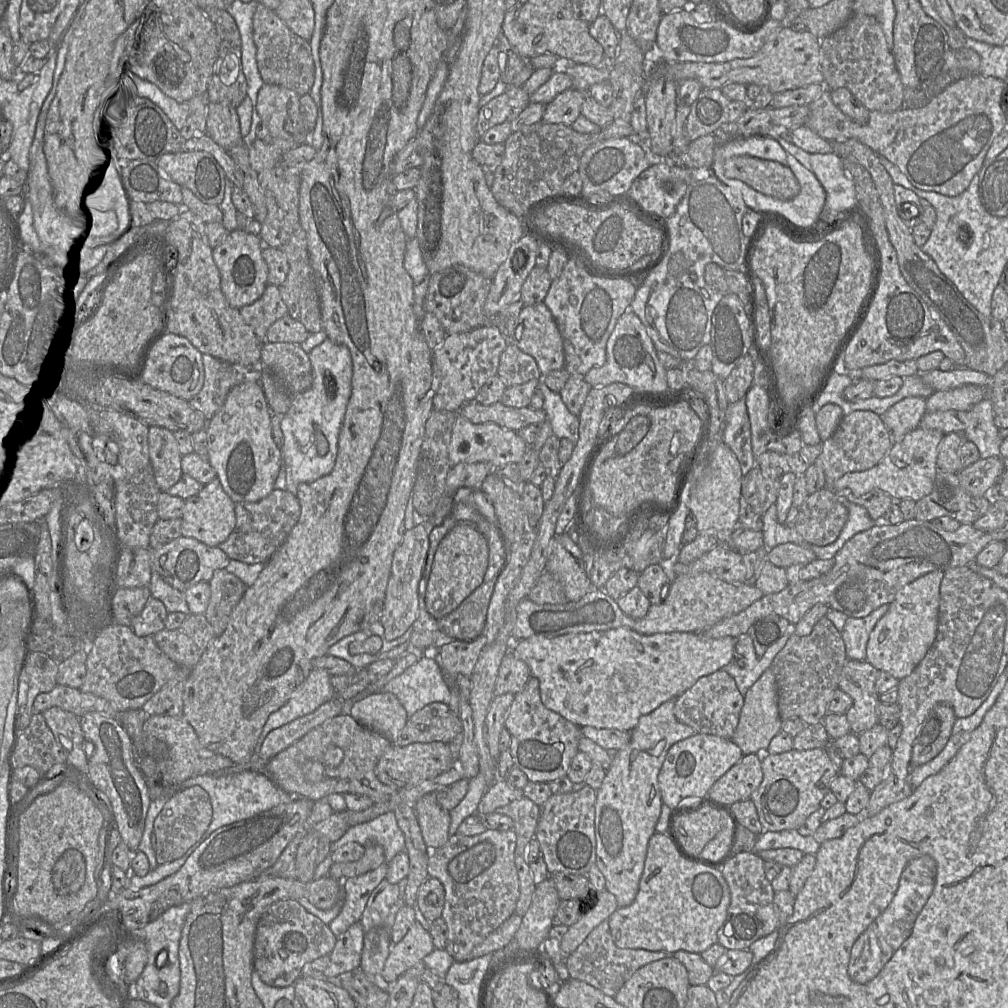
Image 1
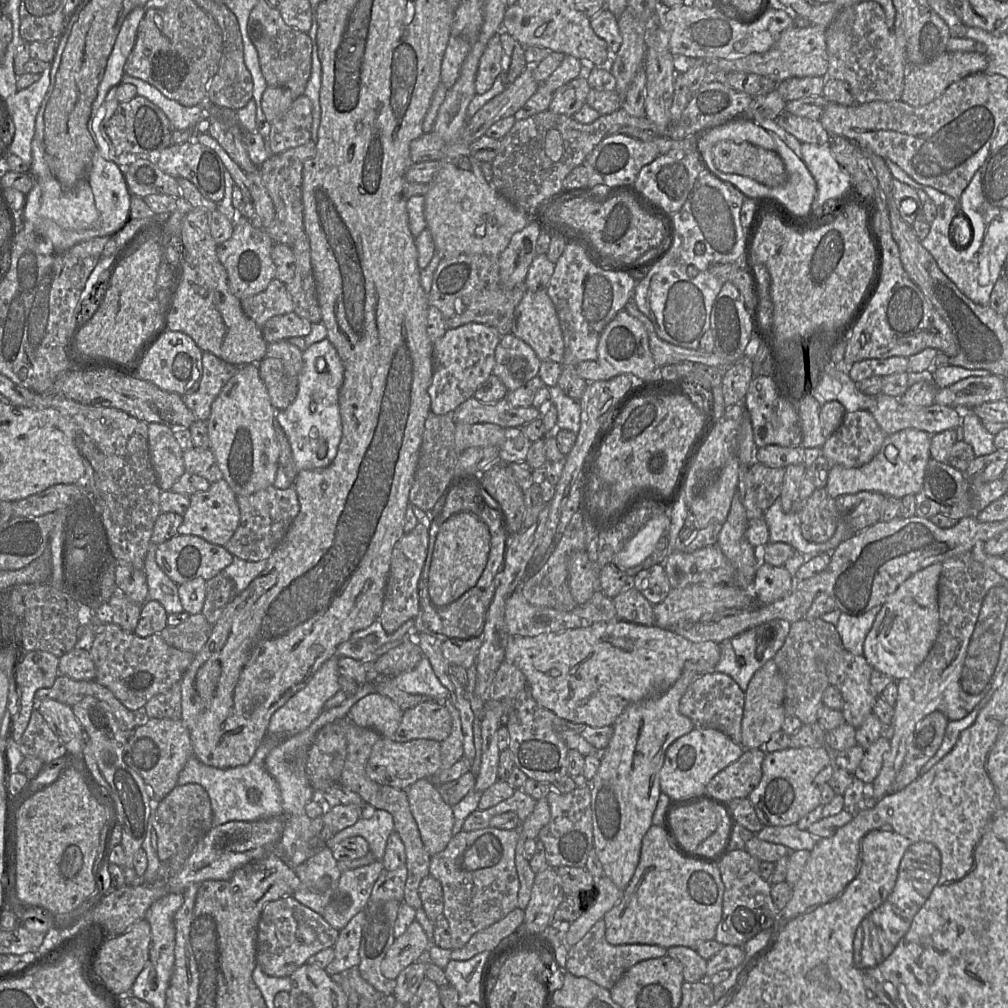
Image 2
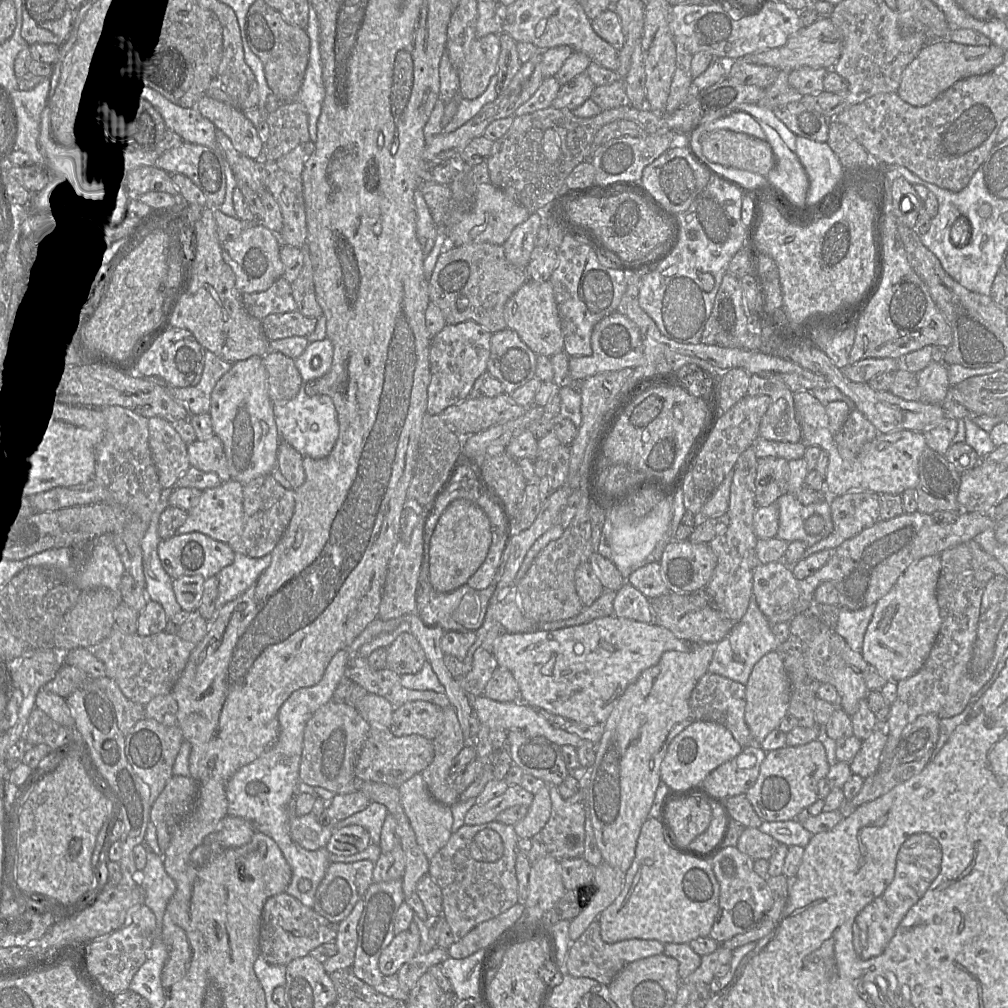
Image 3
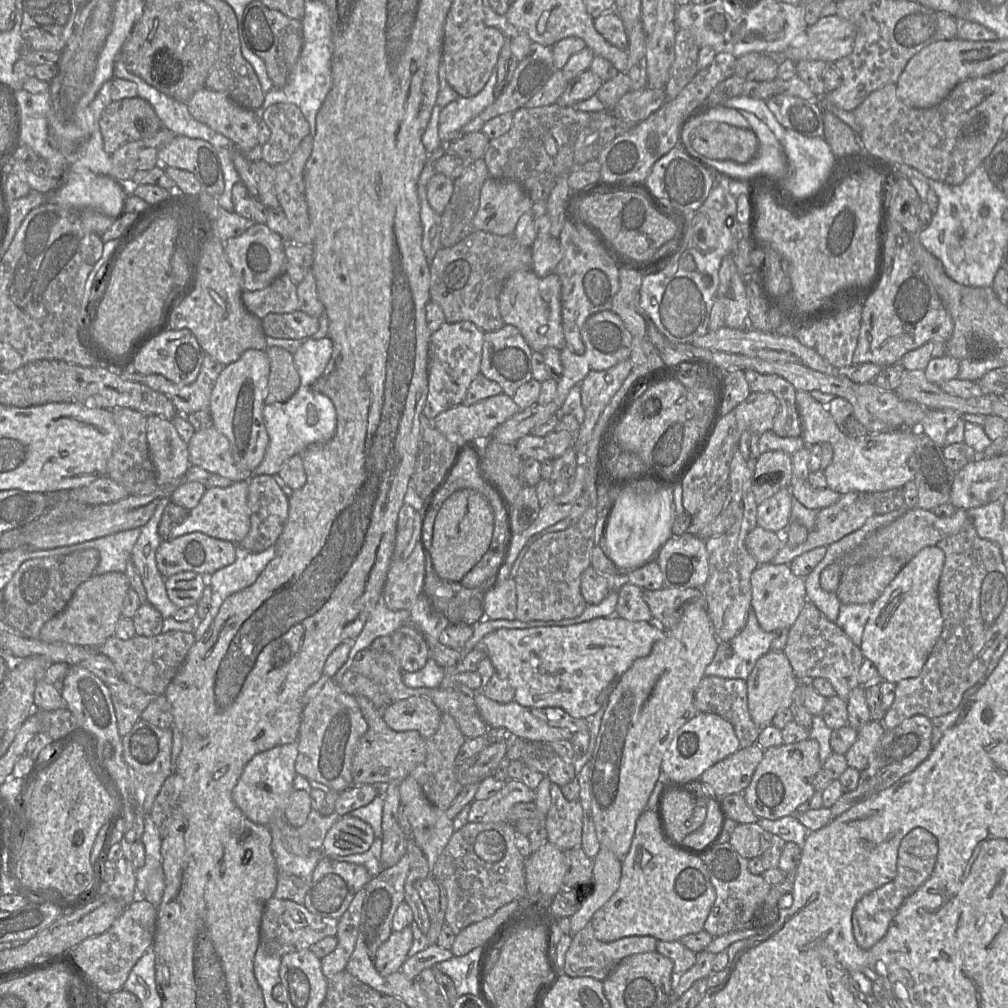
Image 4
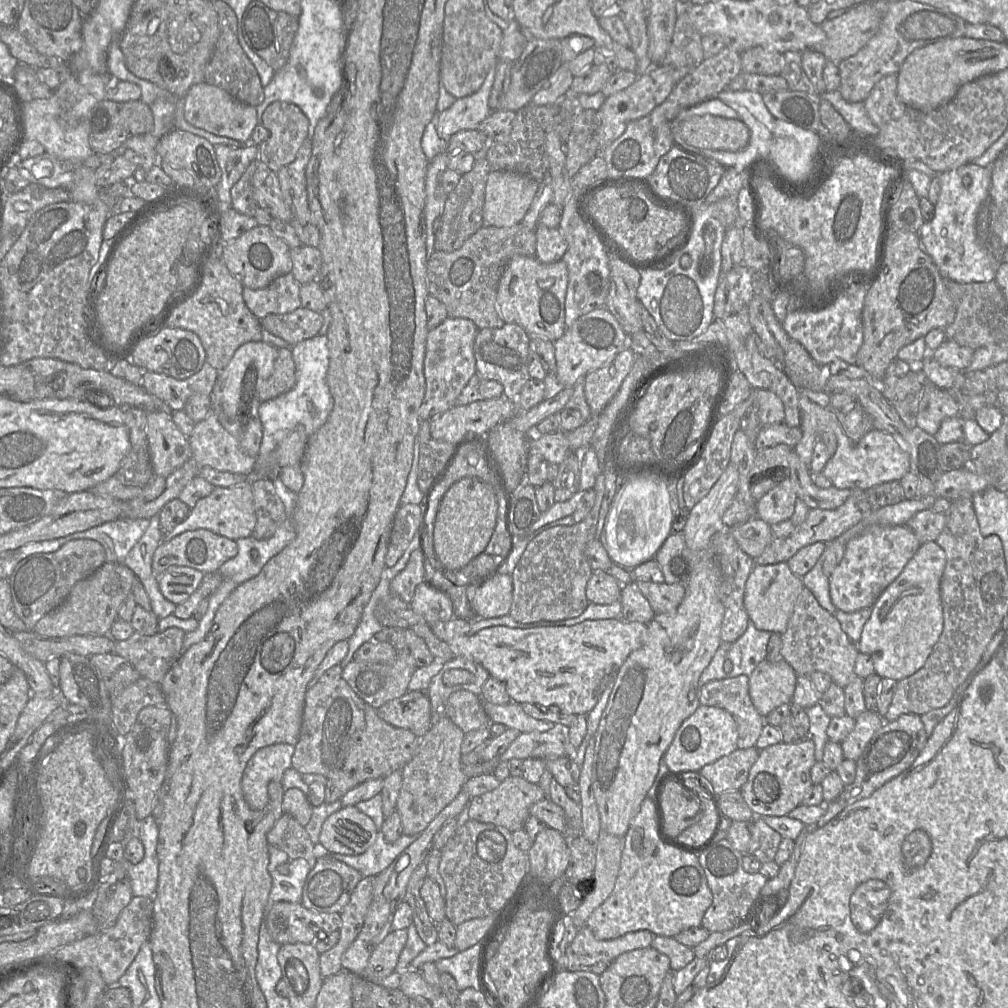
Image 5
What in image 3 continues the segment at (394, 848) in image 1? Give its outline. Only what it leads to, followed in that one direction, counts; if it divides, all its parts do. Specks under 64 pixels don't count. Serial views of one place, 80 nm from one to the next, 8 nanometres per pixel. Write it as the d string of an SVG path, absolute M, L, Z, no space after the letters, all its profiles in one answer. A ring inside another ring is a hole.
M371 802L364 810L335 821L333 832L348 825L359 825L368 831L372 844L380 845L382 826L388 813L384 805Z

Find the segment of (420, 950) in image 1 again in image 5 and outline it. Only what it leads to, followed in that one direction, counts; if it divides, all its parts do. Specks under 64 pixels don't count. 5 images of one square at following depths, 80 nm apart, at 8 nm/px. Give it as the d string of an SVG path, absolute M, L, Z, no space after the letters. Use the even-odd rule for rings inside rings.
M407 929L392 930L373 951L361 977L373 982L392 974L407 943L407 936Z

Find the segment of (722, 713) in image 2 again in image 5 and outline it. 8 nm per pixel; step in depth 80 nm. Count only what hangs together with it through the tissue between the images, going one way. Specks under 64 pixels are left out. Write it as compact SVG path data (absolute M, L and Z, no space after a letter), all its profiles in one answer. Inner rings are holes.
M749 676L711 681L700 688L700 705L713 706L728 711L738 728L739 749L755 747L765 724L749 695Z

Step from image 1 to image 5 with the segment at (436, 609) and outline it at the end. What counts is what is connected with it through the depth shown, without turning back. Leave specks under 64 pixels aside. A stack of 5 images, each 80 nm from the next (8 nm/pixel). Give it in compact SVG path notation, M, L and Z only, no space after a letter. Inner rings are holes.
M464 477L445 493L436 515L434 550L445 570L458 570L482 553L497 522L498 503L493 487L476 477Z

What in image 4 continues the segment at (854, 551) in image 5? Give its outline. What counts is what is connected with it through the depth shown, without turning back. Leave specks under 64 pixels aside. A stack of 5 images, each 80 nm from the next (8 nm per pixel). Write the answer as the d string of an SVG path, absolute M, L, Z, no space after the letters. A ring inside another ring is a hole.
M878 556L843 569L836 591L841 604L873 603L905 564L891 556Z

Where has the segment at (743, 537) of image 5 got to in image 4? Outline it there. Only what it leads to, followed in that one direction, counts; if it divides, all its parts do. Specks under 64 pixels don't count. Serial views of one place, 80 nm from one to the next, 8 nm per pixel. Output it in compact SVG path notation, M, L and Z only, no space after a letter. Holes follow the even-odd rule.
M756 526L746 537L745 545L758 564L770 563L785 542L781 533Z

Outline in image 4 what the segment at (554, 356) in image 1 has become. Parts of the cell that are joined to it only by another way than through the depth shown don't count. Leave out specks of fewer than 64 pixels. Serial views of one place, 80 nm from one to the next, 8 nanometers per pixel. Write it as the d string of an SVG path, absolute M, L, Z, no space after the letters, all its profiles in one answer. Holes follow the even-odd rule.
M532 269L518 270L512 273L502 288L498 299L501 316L505 324L513 325L519 329L533 351L542 352L548 347L561 350L566 346L562 326L561 288L561 280L555 272L541 278Z

